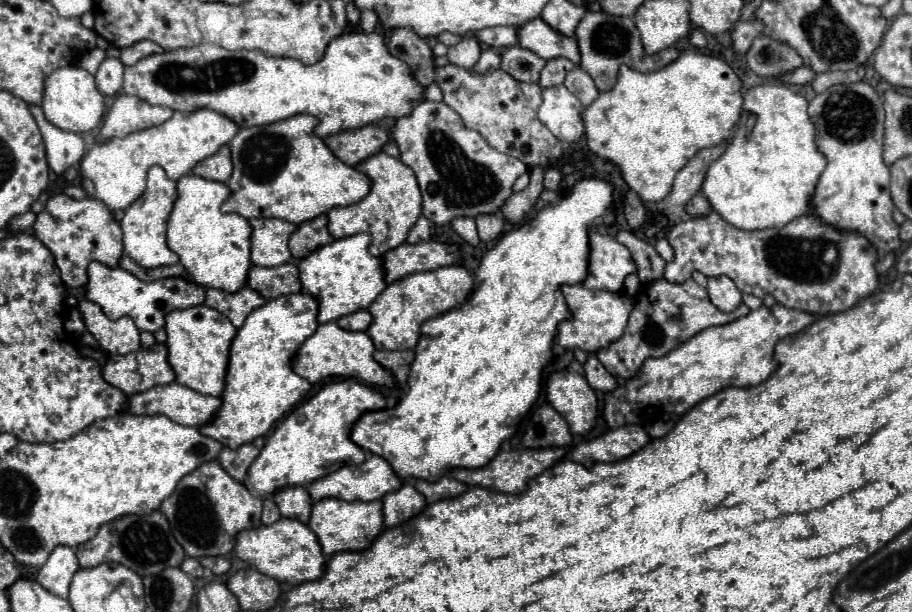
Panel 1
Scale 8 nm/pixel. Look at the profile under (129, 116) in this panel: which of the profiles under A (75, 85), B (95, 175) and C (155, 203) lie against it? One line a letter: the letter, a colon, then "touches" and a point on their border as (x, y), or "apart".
A: touches (102, 120)
B: touches (135, 131)
C: apart

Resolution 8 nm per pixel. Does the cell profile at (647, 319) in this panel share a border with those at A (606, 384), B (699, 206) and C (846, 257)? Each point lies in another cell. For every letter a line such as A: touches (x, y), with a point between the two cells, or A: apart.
A: touches (604, 367)
B: apart
C: touches (675, 282)

